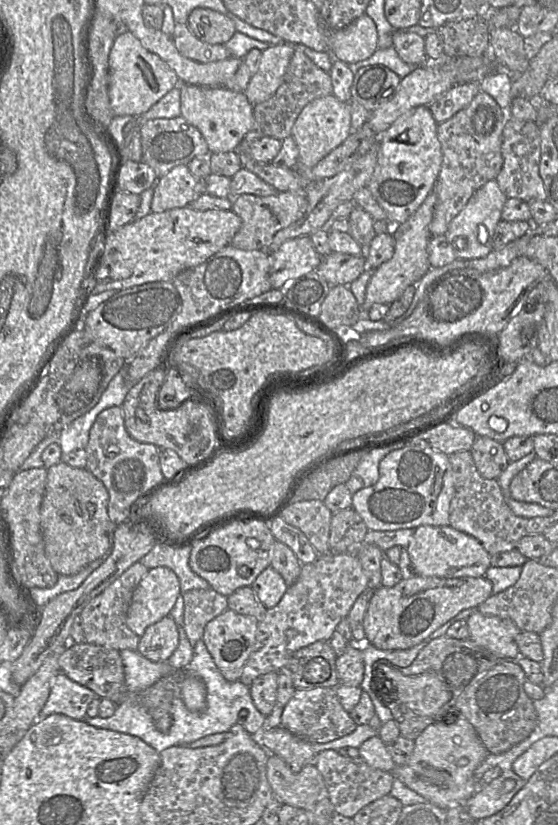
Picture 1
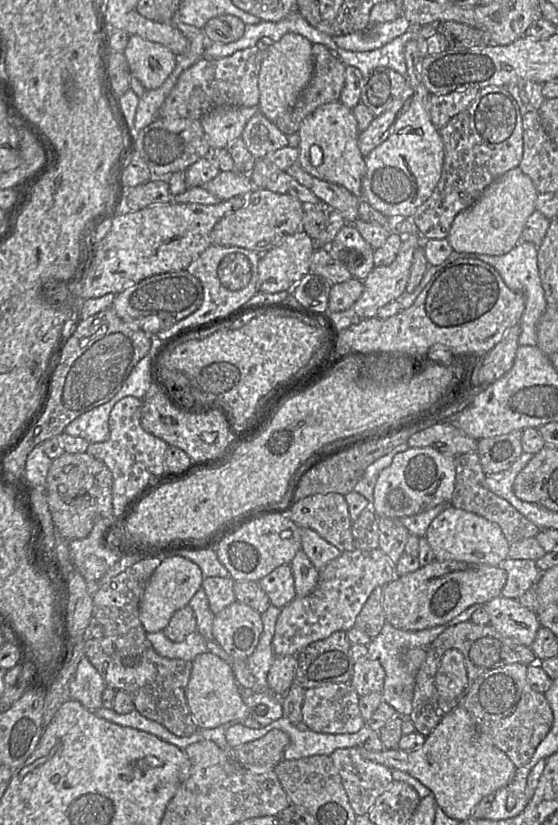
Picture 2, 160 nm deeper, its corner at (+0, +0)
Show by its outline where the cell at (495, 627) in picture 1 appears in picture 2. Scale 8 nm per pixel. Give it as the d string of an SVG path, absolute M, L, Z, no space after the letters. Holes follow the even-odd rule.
M499 596L484 604L484 608L489 615L489 624L497 632L524 646L530 647L532 645L538 630L541 628L541 624L537 614L522 606L518 599Z

